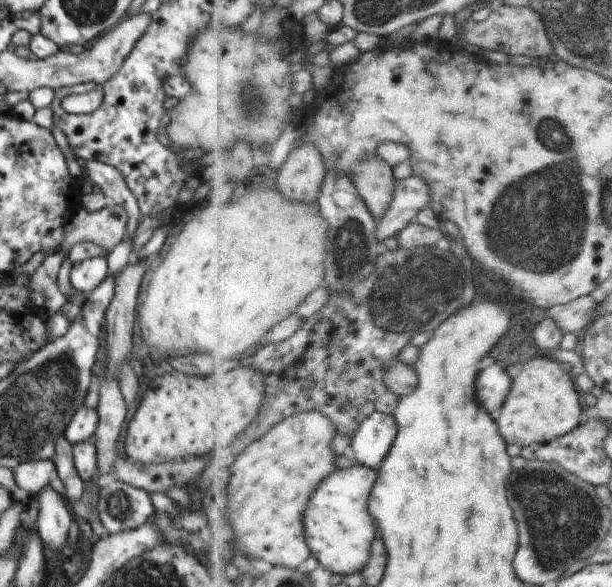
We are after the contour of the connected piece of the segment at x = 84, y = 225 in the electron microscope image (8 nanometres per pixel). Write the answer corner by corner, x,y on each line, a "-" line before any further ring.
109,204
98,211
82,208
75,213
63,227
63,242
58,250
67,248
70,251
70,247
88,242
108,253
123,240
127,231
127,213
123,206

